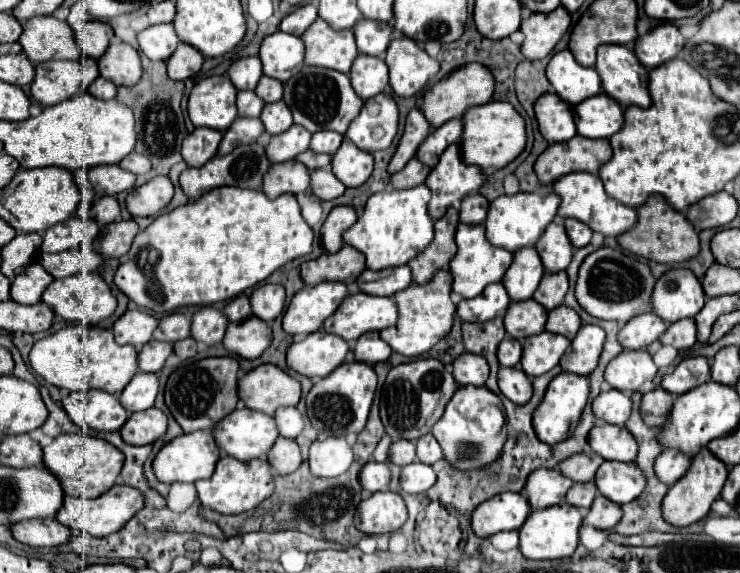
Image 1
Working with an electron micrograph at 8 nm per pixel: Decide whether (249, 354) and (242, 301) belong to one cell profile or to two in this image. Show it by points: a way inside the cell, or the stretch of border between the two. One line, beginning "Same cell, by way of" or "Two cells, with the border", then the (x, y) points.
Two cells, with the border (229, 322), (238, 323), (242, 320), (245, 320), (248, 316), (252, 315)

